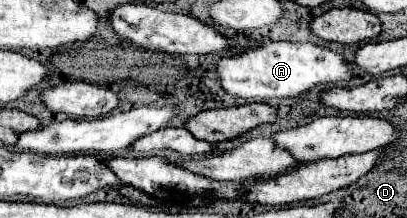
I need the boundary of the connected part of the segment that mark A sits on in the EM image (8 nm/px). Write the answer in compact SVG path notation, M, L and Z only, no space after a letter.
M263 42L245 48L241 54L221 56L217 62L217 76L227 94L245 98L249 102L259 102L269 98L293 98L317 84L335 86L339 80L351 78L351 68L339 54L315 44Z

